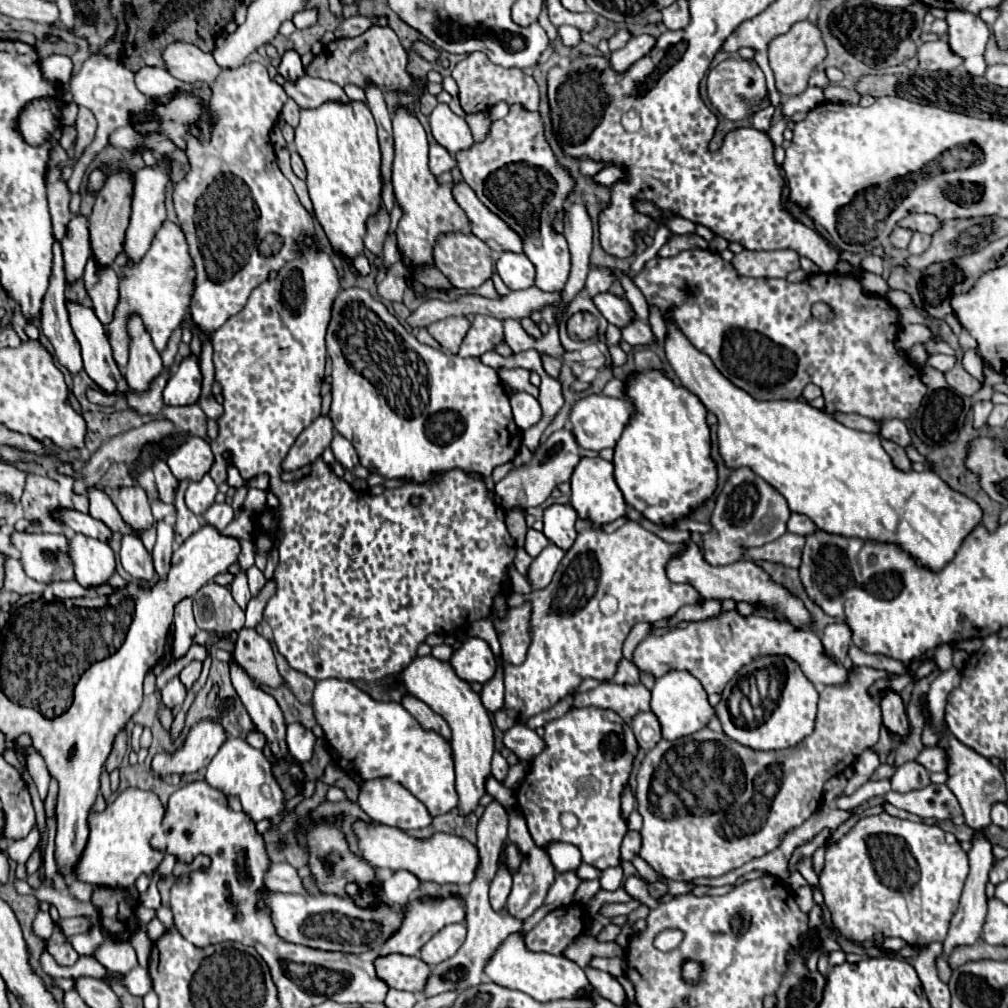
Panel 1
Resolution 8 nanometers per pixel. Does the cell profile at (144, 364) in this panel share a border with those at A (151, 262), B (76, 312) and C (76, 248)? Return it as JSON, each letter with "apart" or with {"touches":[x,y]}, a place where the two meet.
{"A":{"touches":[146,329]},"B":{"touches":[126,380]},"C":"apart"}

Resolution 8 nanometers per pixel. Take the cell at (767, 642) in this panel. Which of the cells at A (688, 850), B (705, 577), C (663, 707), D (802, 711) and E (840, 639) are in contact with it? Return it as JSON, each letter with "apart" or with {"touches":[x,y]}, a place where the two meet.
{"A":{"touches":[839,685]},"B":{"touches":[795,627]},"C":{"touches":[687,672]},"D":{"touches":[796,663]},"E":{"touches":[829,653]}}

